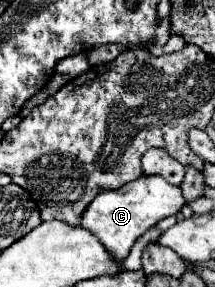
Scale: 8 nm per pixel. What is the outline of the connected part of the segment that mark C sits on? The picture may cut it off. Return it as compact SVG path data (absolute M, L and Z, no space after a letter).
M141 176L135 182L127 182L127 186L99 194L83 212L81 226L91 230L117 262L123 262L143 232L153 228L159 220L181 212L183 206L185 198L181 194L181 186L171 186L159 176Z

